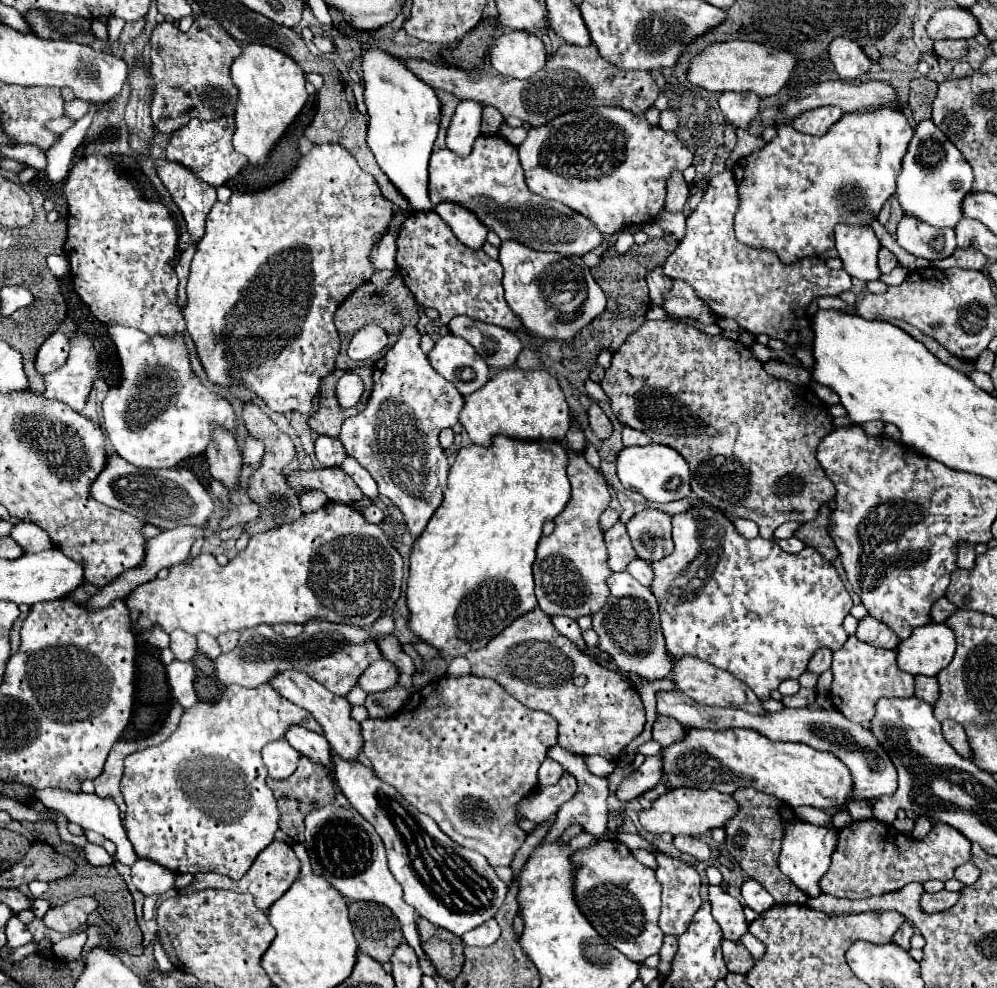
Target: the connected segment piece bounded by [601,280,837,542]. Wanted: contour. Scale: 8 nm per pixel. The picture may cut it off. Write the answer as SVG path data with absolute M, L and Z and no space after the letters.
M673 280L673 288L667 290L663 298L663 309L669 318L645 322L635 334L631 334L631 338L627 338L627 342L623 342L623 346L619 346L609 370L605 372L601 388L605 390L619 422L645 432L657 444L671 446L687 460L695 496L699 496L695 476L735 476L737 494L741 494L741 498L737 498L737 502L733 500L733 508L727 506L725 514L753 520L761 528L761 536L775 542L773 532L777 526L789 520L813 520L819 514L821 504L831 502L837 494L835 484L817 460L819 442L835 430L833 416L809 386L795 386L787 380L771 378L743 342L709 336L695 326L677 322L682 318L706 325L717 321L715 312L697 298L687 282Z

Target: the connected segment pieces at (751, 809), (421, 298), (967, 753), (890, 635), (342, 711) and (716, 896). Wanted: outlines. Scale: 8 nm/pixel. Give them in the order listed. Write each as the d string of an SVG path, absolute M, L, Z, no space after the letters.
M751 788L737 790L733 798L739 802L739 814L731 818L731 822L727 822L725 826L725 848L729 850L729 854L739 862L749 878L757 880L775 898L777 904L805 904L807 894L803 894L777 866L785 824L793 820L791 806L779 802L779 798L771 798L769 794Z
M409 214L397 238L397 268L417 304L423 308L435 308L441 316L441 324L449 324L451 318L465 314L473 320L521 330L519 320L511 314L503 298L503 266L499 260L491 260L483 250L467 250L439 214Z
M945 720L945 722L943 722L943 736L945 736L945 740L947 740L963 758L971 758L971 750L969 750L969 746L967 746L967 738L965 738L963 726L959 726L955 720Z
M865 616L863 620L859 620L859 628L857 628L855 636L861 642L867 642L867 644L890 650L894 650L895 646L899 644L897 634L887 624L879 622L879 620L871 618L871 616Z
M283 672L275 678L269 680L269 684L279 690L281 694L285 694L293 704L305 708L307 712L311 712L311 716L321 724L323 728L323 736L327 738L333 754L337 754L339 758L347 760L347 762L357 762L359 760L359 752L363 750L363 736L361 736L361 728L359 722L351 718L351 704L347 702L347 698L331 694L325 686L321 686L319 682L315 682L313 678L309 678L303 672Z
M709 886L709 904L713 918L719 922L723 936L727 940L739 940L741 934L747 932L747 920L743 914L743 906L737 898L729 896L721 886Z

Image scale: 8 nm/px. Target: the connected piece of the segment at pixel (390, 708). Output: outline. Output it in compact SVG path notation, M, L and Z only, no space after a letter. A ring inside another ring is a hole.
M391 688L387 692L377 692L377 694L369 694L365 700L365 708L369 712L371 718L381 718L381 716L391 716L397 710L401 710L401 706L407 702L407 692L403 688Z

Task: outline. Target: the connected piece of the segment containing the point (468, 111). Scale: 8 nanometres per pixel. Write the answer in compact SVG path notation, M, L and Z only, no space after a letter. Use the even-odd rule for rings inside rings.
M463 100L447 130L447 148L459 156L471 154L475 138L481 134L481 120L483 120L483 104L475 100Z

